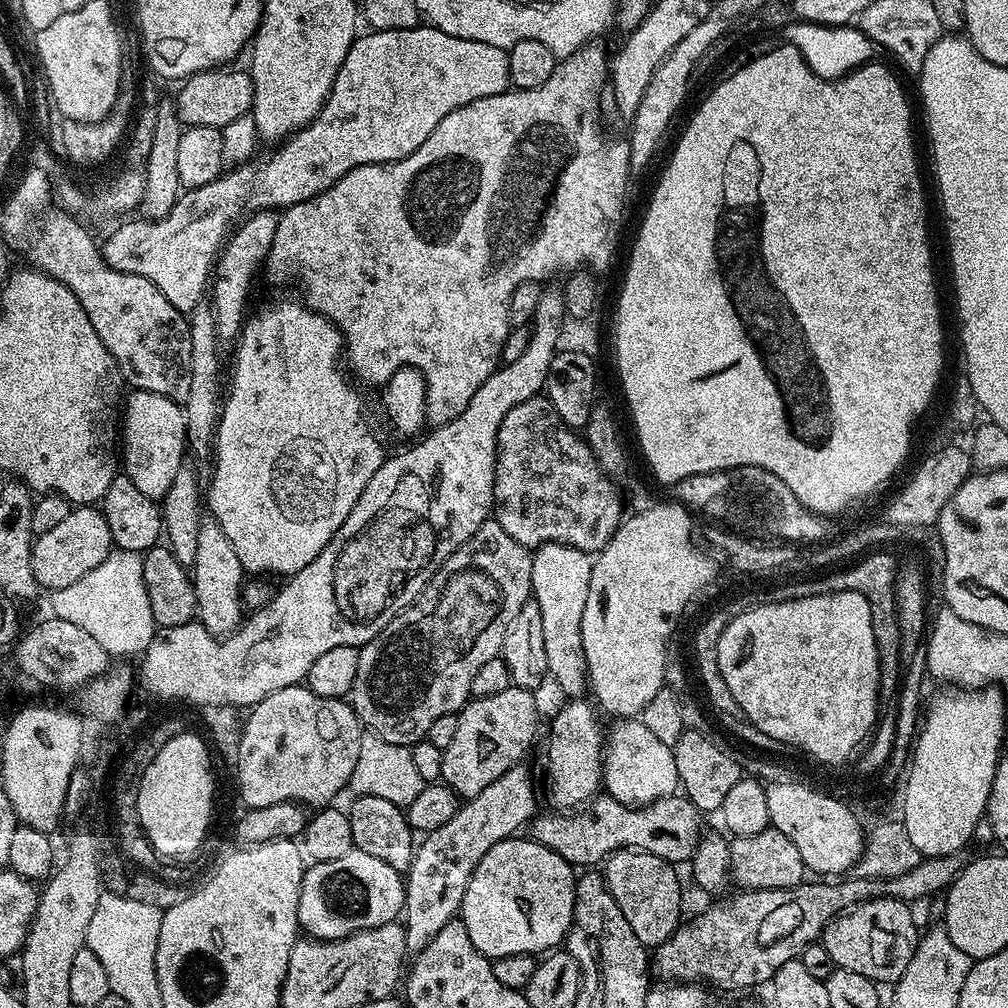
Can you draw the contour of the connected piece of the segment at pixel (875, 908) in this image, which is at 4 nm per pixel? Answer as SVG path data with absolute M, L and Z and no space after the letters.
M877 898L839 915L824 930L822 945L829 952L835 967L866 974L877 985L895 985L902 978L916 949L918 931L916 920L907 903L902 900Z

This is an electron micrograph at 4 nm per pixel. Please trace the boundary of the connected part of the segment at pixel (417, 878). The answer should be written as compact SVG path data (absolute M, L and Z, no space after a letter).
M524 762L515 764L513 768L506 770L506 774L502 774L502 778L494 778L494 782L490 782L490 786L482 790L482 794L465 799L454 818L450 818L450 822L445 822L443 826L438 826L438 830L427 833L421 839L424 840L421 844L419 841L418 847L412 853L412 864L407 870L404 882L402 920L409 953L421 952L426 942L430 942L430 938L434 938L434 934L438 934L438 930L442 930L446 922L457 919L462 898L466 894L466 886L470 886L470 878L478 862L486 858L486 850L490 850L490 846L498 842L515 837L516 828L522 827L524 823L525 827L537 815L536 784L532 781L532 772L526 765Z

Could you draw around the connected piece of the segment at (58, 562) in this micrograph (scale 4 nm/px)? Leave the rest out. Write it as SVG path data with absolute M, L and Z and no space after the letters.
M76 506L70 514L66 514L63 522L58 522L58 526L46 530L46 534L36 536L32 542L32 565L34 566L34 578L39 582L41 589L55 590L62 586L70 586L78 582L78 578L90 574L94 566L103 562L114 550L110 526L106 526L106 518L103 511L96 506Z

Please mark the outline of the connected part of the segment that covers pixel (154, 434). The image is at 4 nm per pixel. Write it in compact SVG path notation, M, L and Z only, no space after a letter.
M132 390L127 393L122 408L122 472L154 501L170 490L174 474L185 463L188 431L183 407L162 394Z

